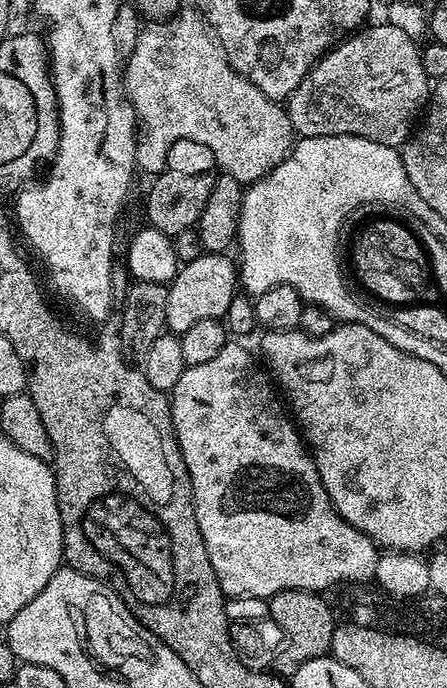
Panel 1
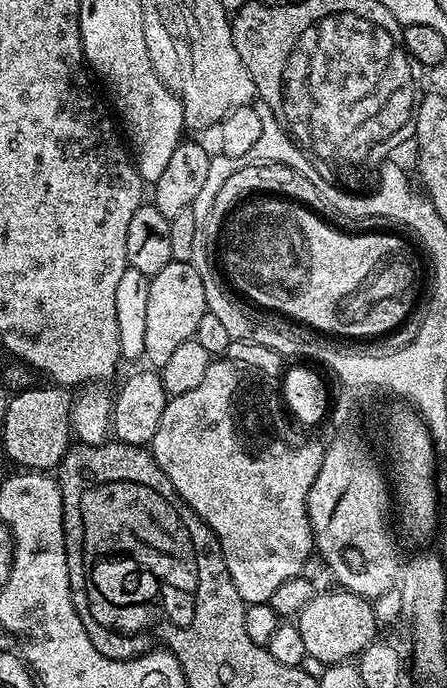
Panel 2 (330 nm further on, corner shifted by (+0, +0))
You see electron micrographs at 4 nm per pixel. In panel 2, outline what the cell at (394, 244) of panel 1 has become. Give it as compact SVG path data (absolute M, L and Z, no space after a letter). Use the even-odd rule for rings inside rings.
M260 194L255 198L248 198L237 203L223 224L224 229L220 232L218 264L225 277L227 277L226 275L232 276L233 285L231 284L231 287L233 289L236 287L246 299L253 300L258 307L269 308L272 312L281 312L282 315L289 316L290 319L297 320L300 324L305 324L308 330L315 330L317 333L327 334L333 338L379 338L399 328L408 319L409 312L417 303L416 260L412 257L411 250L396 236L387 236L384 232L360 232L357 236L351 236L348 232L339 232L339 227L320 219L315 212L310 211L303 204L297 204L295 200L275 194Z

